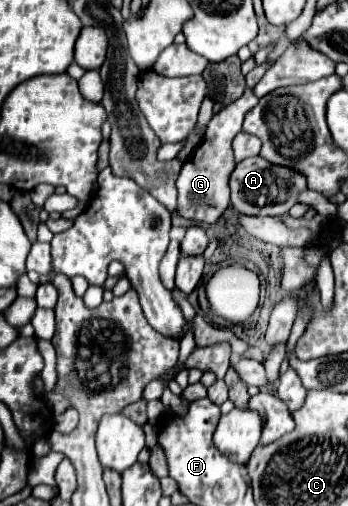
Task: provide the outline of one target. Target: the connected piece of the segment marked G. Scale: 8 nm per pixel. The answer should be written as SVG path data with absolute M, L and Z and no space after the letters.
M245 89L245 93L227 105L221 113L217 113L209 125L205 141L199 145L199 149L183 163L179 177L177 177L177 213L191 221L205 221L215 223L221 213L229 207L229 175L235 167L235 157L231 151L233 137L241 131L245 115L259 103L259 97L253 93L253 89Z

